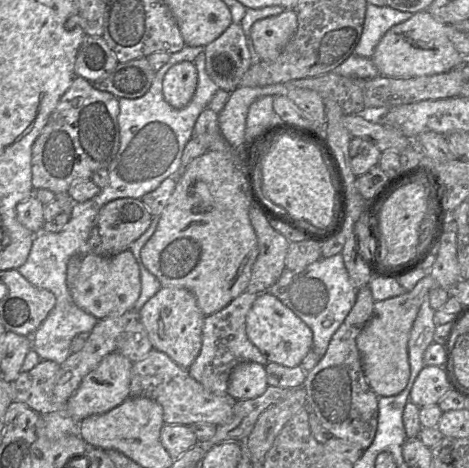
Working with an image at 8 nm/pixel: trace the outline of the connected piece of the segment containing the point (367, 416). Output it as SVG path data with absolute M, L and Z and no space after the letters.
M369 286L357 290L356 302L344 322L332 336L324 357L307 373L303 388L306 407L335 438L366 450L373 442L378 426L378 396L365 378L356 339L373 314L375 300Z

